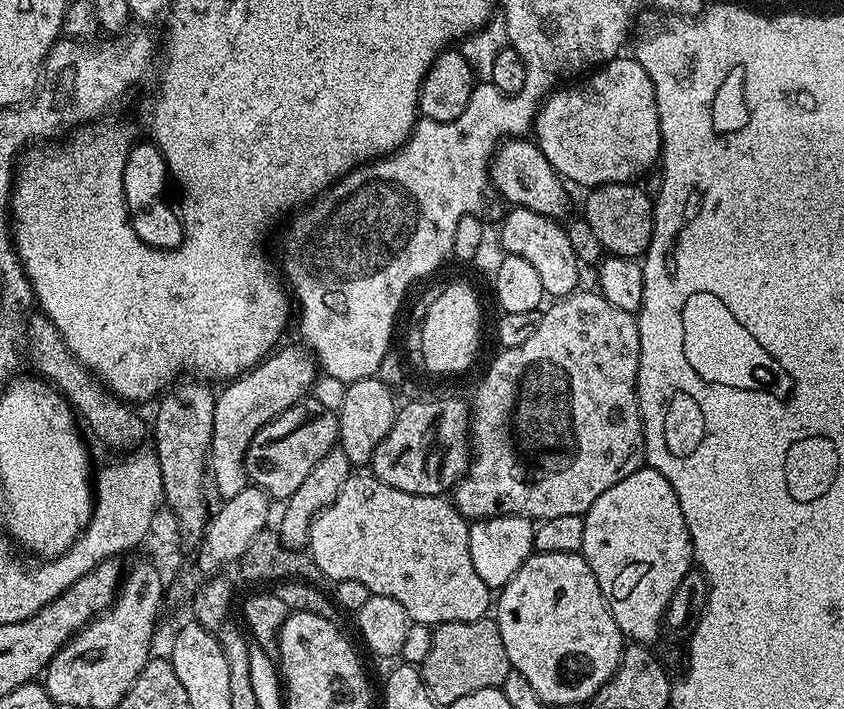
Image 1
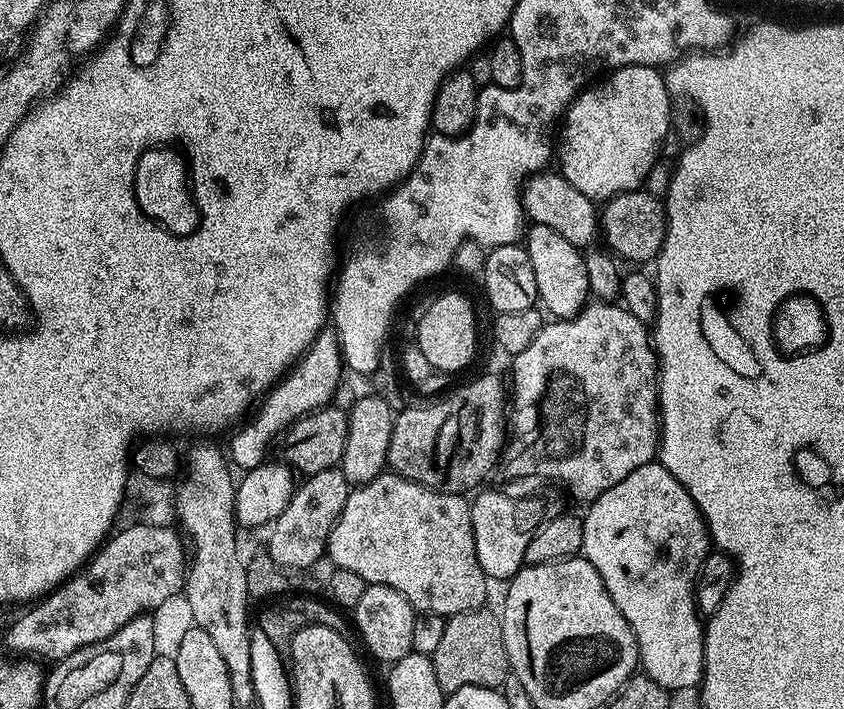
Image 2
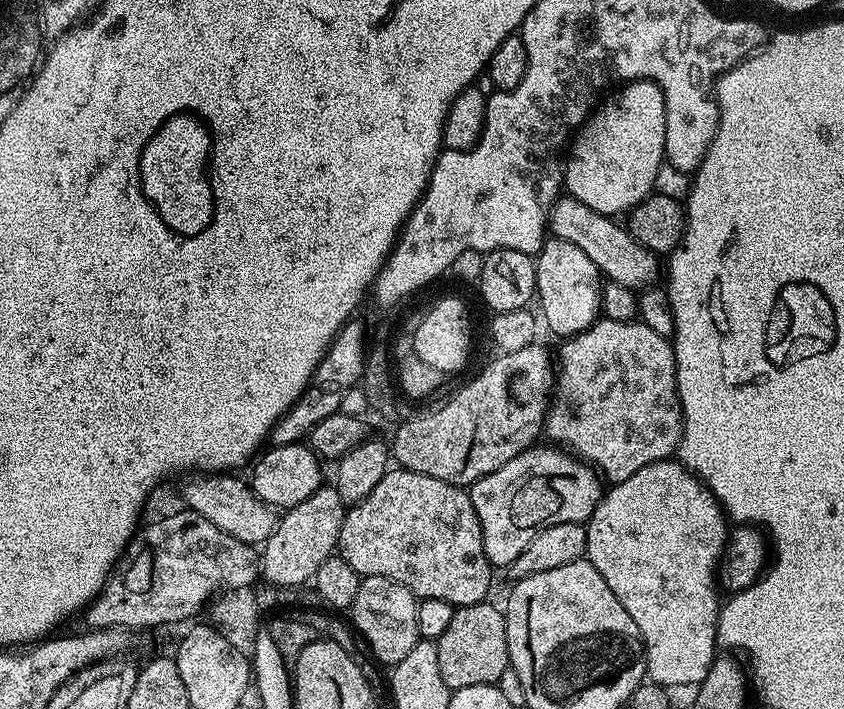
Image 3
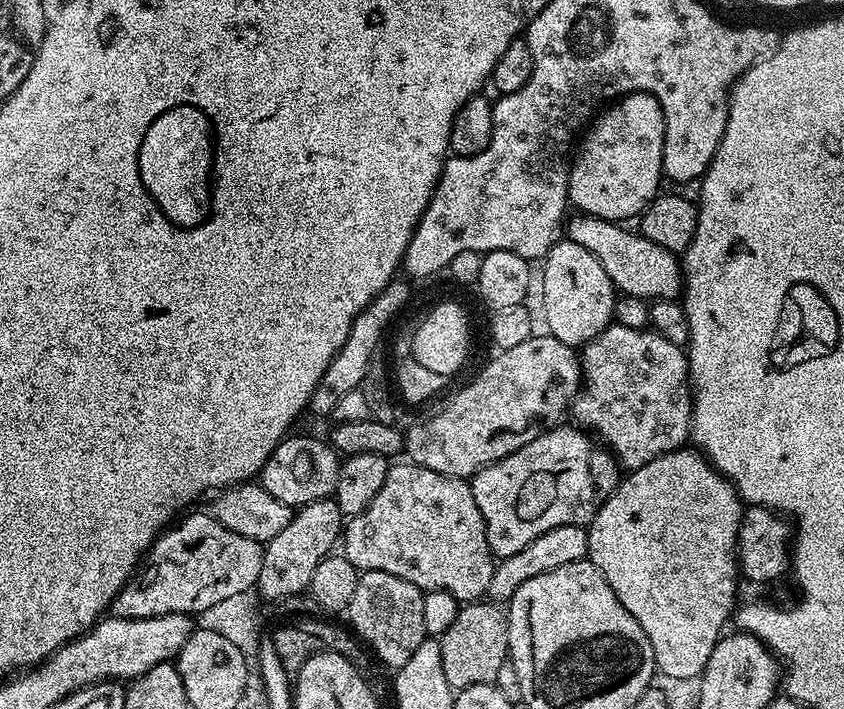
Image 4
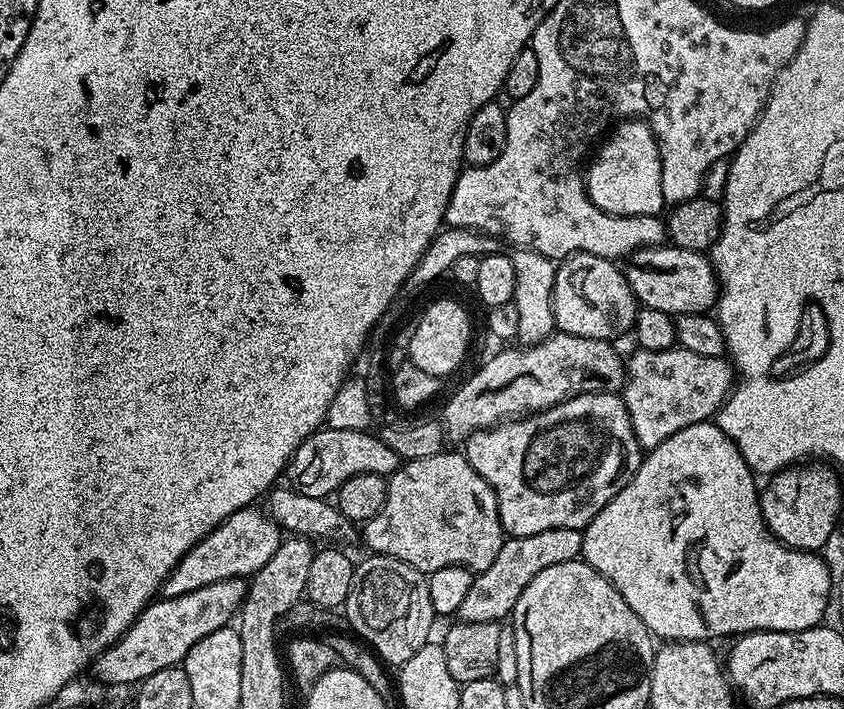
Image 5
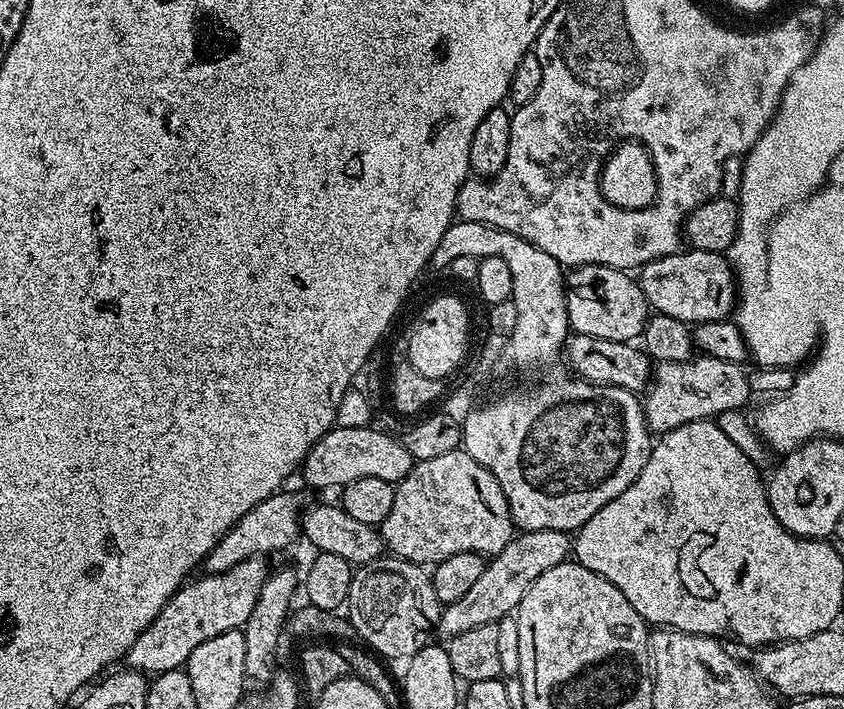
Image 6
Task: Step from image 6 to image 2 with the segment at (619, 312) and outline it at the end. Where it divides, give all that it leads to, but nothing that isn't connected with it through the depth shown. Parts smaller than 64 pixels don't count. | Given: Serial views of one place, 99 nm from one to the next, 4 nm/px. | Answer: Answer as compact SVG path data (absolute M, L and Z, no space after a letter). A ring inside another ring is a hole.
M532 224L523 237L522 246L528 251L530 266L534 266L536 295L543 311L552 318L576 316L589 303L585 253L574 247L562 234L550 230L550 226Z

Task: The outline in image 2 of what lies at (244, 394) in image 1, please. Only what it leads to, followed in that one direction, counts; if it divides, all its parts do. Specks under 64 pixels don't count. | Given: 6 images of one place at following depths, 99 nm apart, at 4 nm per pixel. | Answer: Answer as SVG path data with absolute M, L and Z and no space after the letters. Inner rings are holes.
M325 326L314 338L314 342L310 342L299 360L264 393L251 415L231 433L232 441L226 447L231 463L237 469L240 467L240 470L256 468L265 463L269 459L268 447L275 440L277 443L278 438L283 437L294 421L311 412L317 412L319 408L329 407L335 401L336 391L345 376L346 365L338 334L335 328Z

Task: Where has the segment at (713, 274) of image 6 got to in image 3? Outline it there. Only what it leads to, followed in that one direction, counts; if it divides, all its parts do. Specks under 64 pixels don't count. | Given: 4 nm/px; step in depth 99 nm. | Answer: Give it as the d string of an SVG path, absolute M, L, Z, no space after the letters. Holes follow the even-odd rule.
M567 194L553 201L552 208L548 211L548 228L551 235L557 240L574 242L574 246L578 246L578 250L582 250L582 254L586 254L586 258L590 258L590 262L594 262L594 266L599 268L609 281L621 283L633 290L643 290L655 285L657 253L643 248L623 223L616 223L620 222L611 216L603 216L590 210L590 206L582 206L582 202Z

